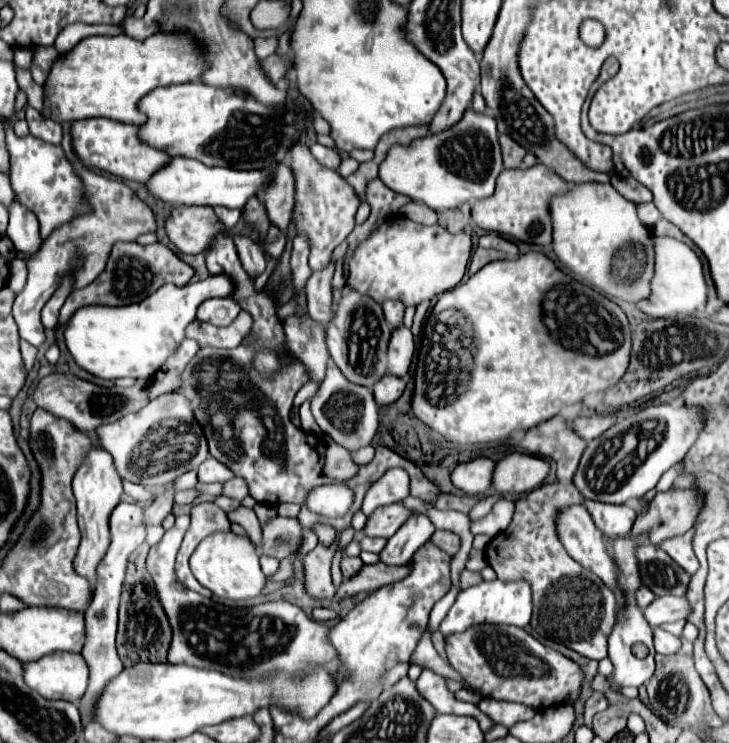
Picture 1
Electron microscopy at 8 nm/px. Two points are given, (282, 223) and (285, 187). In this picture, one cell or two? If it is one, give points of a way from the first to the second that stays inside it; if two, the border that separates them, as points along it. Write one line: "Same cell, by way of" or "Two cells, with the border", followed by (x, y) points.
Same cell, by way of (273, 205)

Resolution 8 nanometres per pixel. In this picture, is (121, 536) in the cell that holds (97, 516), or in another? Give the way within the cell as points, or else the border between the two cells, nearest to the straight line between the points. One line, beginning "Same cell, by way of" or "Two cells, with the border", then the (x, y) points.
Two cells, with the border (95, 584), (97, 566), (105, 555), (105, 550), (108, 550), (111, 538), (109, 532), (110, 515), (114, 507), (121, 503), (121, 500), (124, 498)

